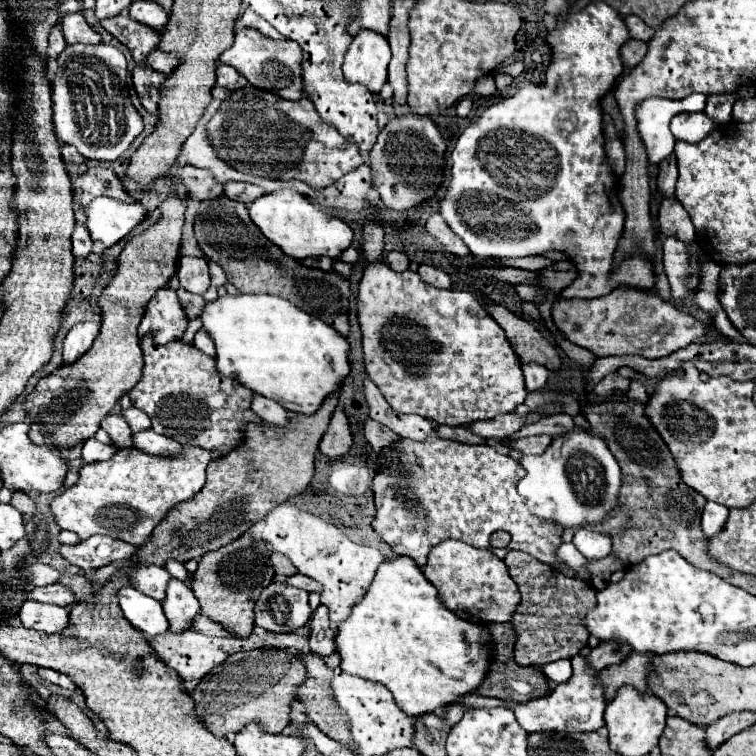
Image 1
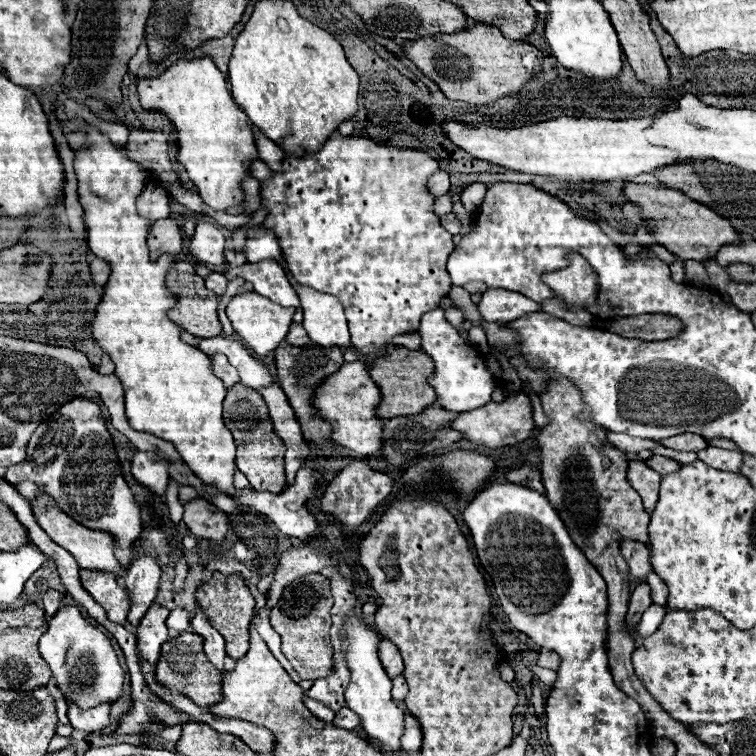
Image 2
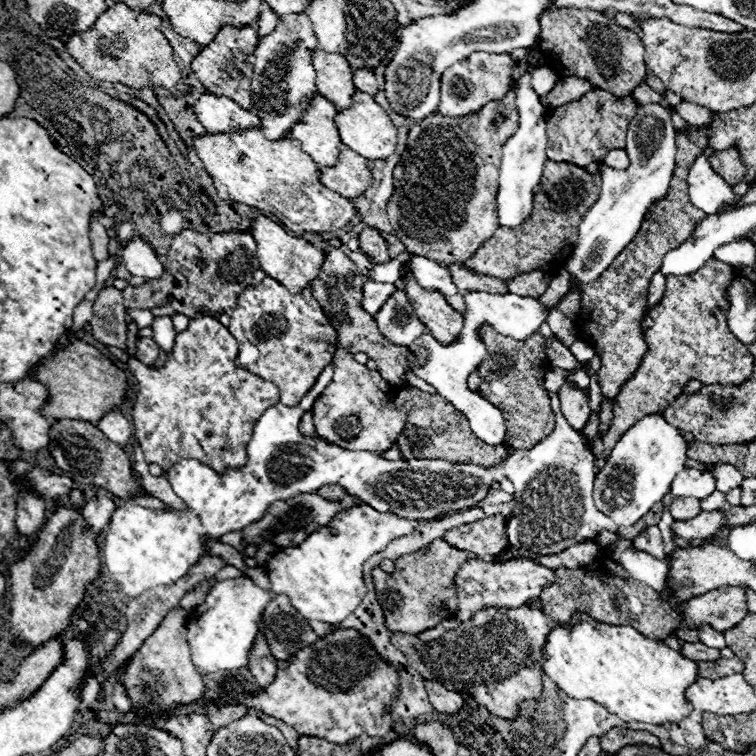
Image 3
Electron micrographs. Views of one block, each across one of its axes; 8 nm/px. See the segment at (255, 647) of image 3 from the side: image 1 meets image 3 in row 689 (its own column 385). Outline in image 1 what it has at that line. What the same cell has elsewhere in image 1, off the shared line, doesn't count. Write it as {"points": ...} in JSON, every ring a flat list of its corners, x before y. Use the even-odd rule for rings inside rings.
{"points":[[388,252,386,258,384,258,384,262,386,262,386,264,390,266,390,270,394,270,394,272,404,272,404,270,408,270,408,258,406,258,404,252]]}

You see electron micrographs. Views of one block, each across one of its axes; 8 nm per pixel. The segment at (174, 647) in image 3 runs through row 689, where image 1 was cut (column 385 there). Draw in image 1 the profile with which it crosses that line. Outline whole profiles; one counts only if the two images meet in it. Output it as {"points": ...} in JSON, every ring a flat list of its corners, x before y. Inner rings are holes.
{"points":[[402,116,390,120,378,134,378,142,370,150,372,188,380,194,386,208,408,210,436,194,444,176,446,142,436,124,428,116]]}

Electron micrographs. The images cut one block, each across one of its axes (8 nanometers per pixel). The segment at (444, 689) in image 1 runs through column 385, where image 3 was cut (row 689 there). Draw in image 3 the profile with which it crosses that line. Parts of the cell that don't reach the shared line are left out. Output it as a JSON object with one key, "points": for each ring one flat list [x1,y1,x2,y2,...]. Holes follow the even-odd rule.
{"points":[[576,612,568,624,558,624,546,636,542,670,562,692,574,698,592,698,624,722,666,724,690,712,684,692,698,678,694,660,646,638,630,624,596,624,586,612]]}

